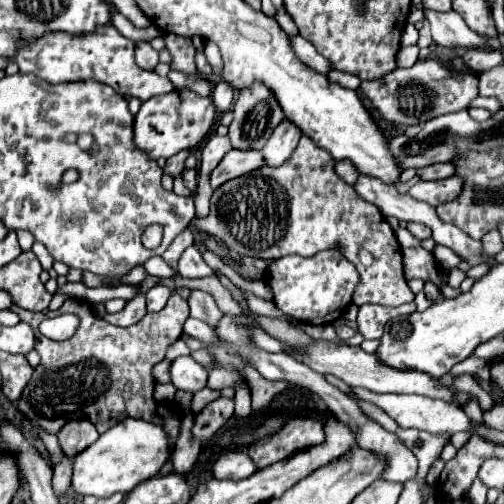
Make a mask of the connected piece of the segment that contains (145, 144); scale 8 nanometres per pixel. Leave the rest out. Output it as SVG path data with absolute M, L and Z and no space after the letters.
M172 90L168 94L146 100L134 116L134 146L144 150L148 158L170 158L184 148L194 148L204 140L214 124L216 108L210 98L198 96L194 90Z

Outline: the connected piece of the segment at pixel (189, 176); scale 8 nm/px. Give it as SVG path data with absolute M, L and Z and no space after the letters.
M184 170L182 176L184 176L186 188L192 192L192 196L196 196L198 194L198 172L196 170Z

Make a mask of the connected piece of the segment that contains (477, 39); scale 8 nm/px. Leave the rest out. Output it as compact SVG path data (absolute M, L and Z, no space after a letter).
M424 10L424 16L430 22L434 42L438 42L442 46L470 46L470 48L486 46L482 36L472 32L466 26L466 22L460 18L460 14L456 14L454 10L444 12L444 14Z

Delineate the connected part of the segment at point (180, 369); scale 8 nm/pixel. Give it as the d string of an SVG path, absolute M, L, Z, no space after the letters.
M182 356L172 362L170 380L178 390L196 392L206 386L206 368L194 362L190 356Z

